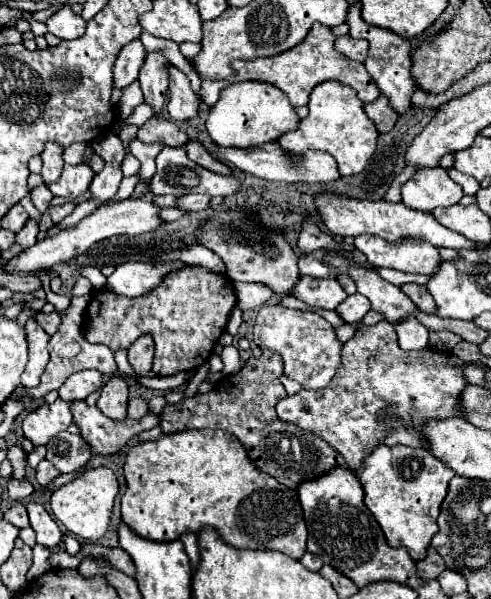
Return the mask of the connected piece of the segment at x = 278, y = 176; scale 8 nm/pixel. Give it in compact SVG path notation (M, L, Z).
M270 142L264 146L256 146L256 148L218 148L218 150L228 162L232 162L242 172L264 178L264 180L272 180L272 182L290 182L290 184L320 182L320 184L326 184L326 182L334 182L340 178L336 160L326 152L306 150L302 156L292 156L290 152L282 150L282 146L278 142Z

